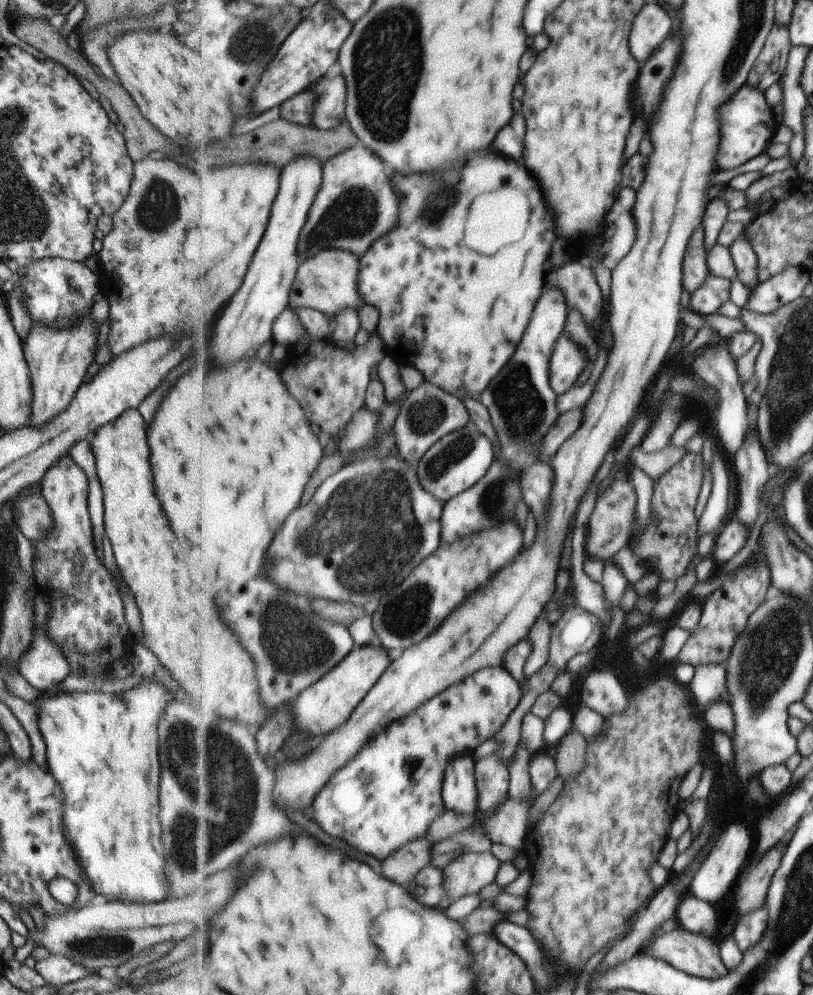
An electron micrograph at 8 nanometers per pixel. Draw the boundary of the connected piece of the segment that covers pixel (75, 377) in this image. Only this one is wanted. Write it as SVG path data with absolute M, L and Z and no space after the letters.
M90 310L68 327L54 329L37 321L32 322L22 340L22 351L30 372L32 388L28 424L41 426L67 408L75 391L83 383L87 367L93 362L97 351L97 336L98 326L94 323Z

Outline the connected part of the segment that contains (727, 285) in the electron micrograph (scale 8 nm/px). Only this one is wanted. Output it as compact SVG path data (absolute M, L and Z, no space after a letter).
M711 274L707 282L691 296L691 308L695 313L710 315L721 308L721 304L731 300L731 280Z

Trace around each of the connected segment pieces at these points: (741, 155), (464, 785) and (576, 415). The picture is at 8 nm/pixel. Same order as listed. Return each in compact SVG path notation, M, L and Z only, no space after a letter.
M747 84L729 102L723 104L719 120L721 120L721 146L719 146L721 152L717 154L719 158L717 166L723 172L739 168L751 158L762 154L765 146L772 142L779 126L773 107L769 106L764 92L761 92L757 86L751 87Z
M468 753L455 756L445 770L444 804L455 814L478 814L479 792L476 789L475 761Z
M581 410L561 414L557 424L551 428L549 436L545 436L545 440L543 440L539 460L541 462L551 462L551 458L557 454L557 450L563 446L563 442L567 442L581 424L583 424L583 412Z

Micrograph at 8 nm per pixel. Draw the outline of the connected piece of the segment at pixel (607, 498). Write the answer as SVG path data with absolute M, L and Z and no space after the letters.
M621 474L613 482L613 486L605 492L605 496L597 504L597 508L595 508L595 512L593 512L591 520L589 520L589 540L587 540L587 548L589 548L589 554L593 558L611 561L611 558L615 558L615 554L619 550L623 550L625 546L629 545L631 537L634 534L635 506L637 506L637 492L631 486L631 482L627 480L627 474Z

